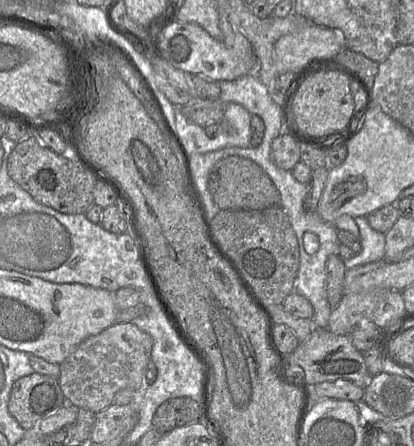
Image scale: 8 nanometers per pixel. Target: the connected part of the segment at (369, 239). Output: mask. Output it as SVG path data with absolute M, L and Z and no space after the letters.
M365 216L354 220L359 228L362 250L351 259L343 259L347 269L381 261L385 255L385 234L374 230Z

